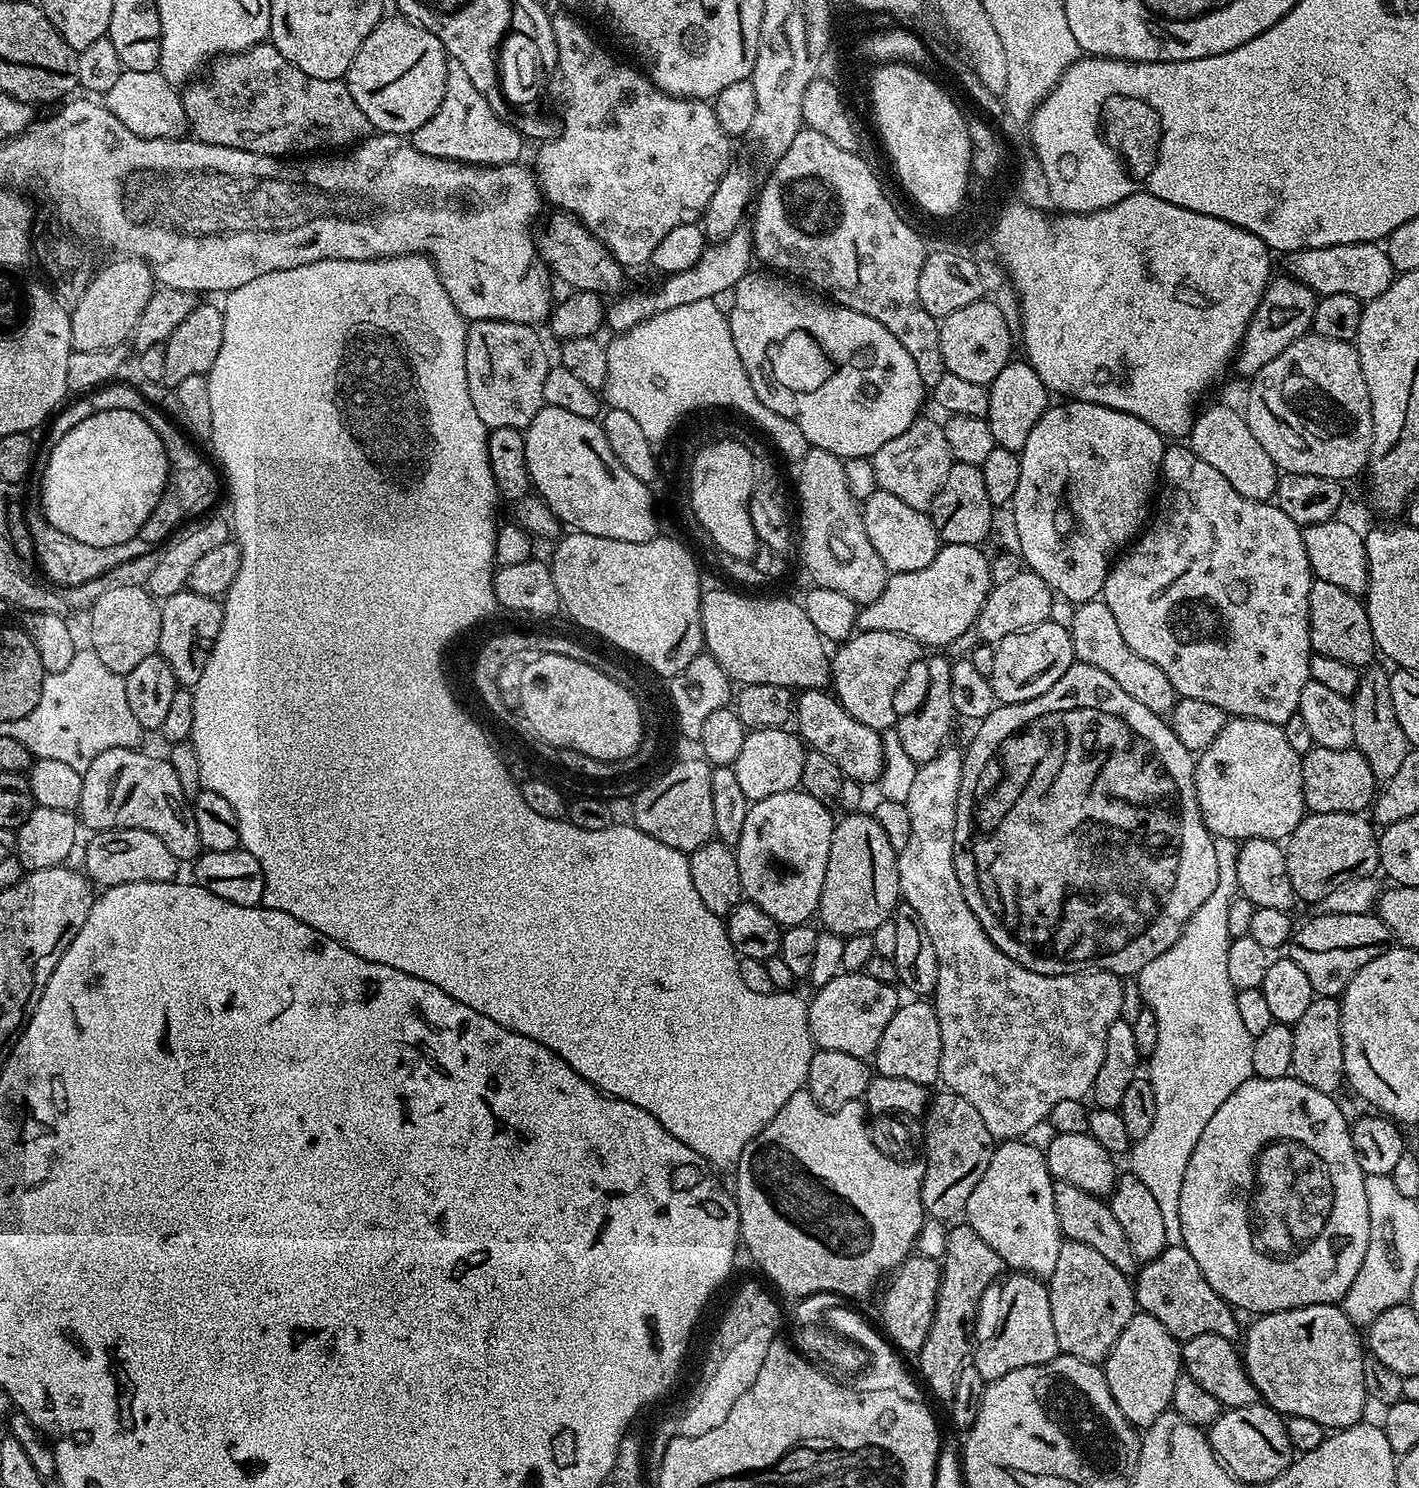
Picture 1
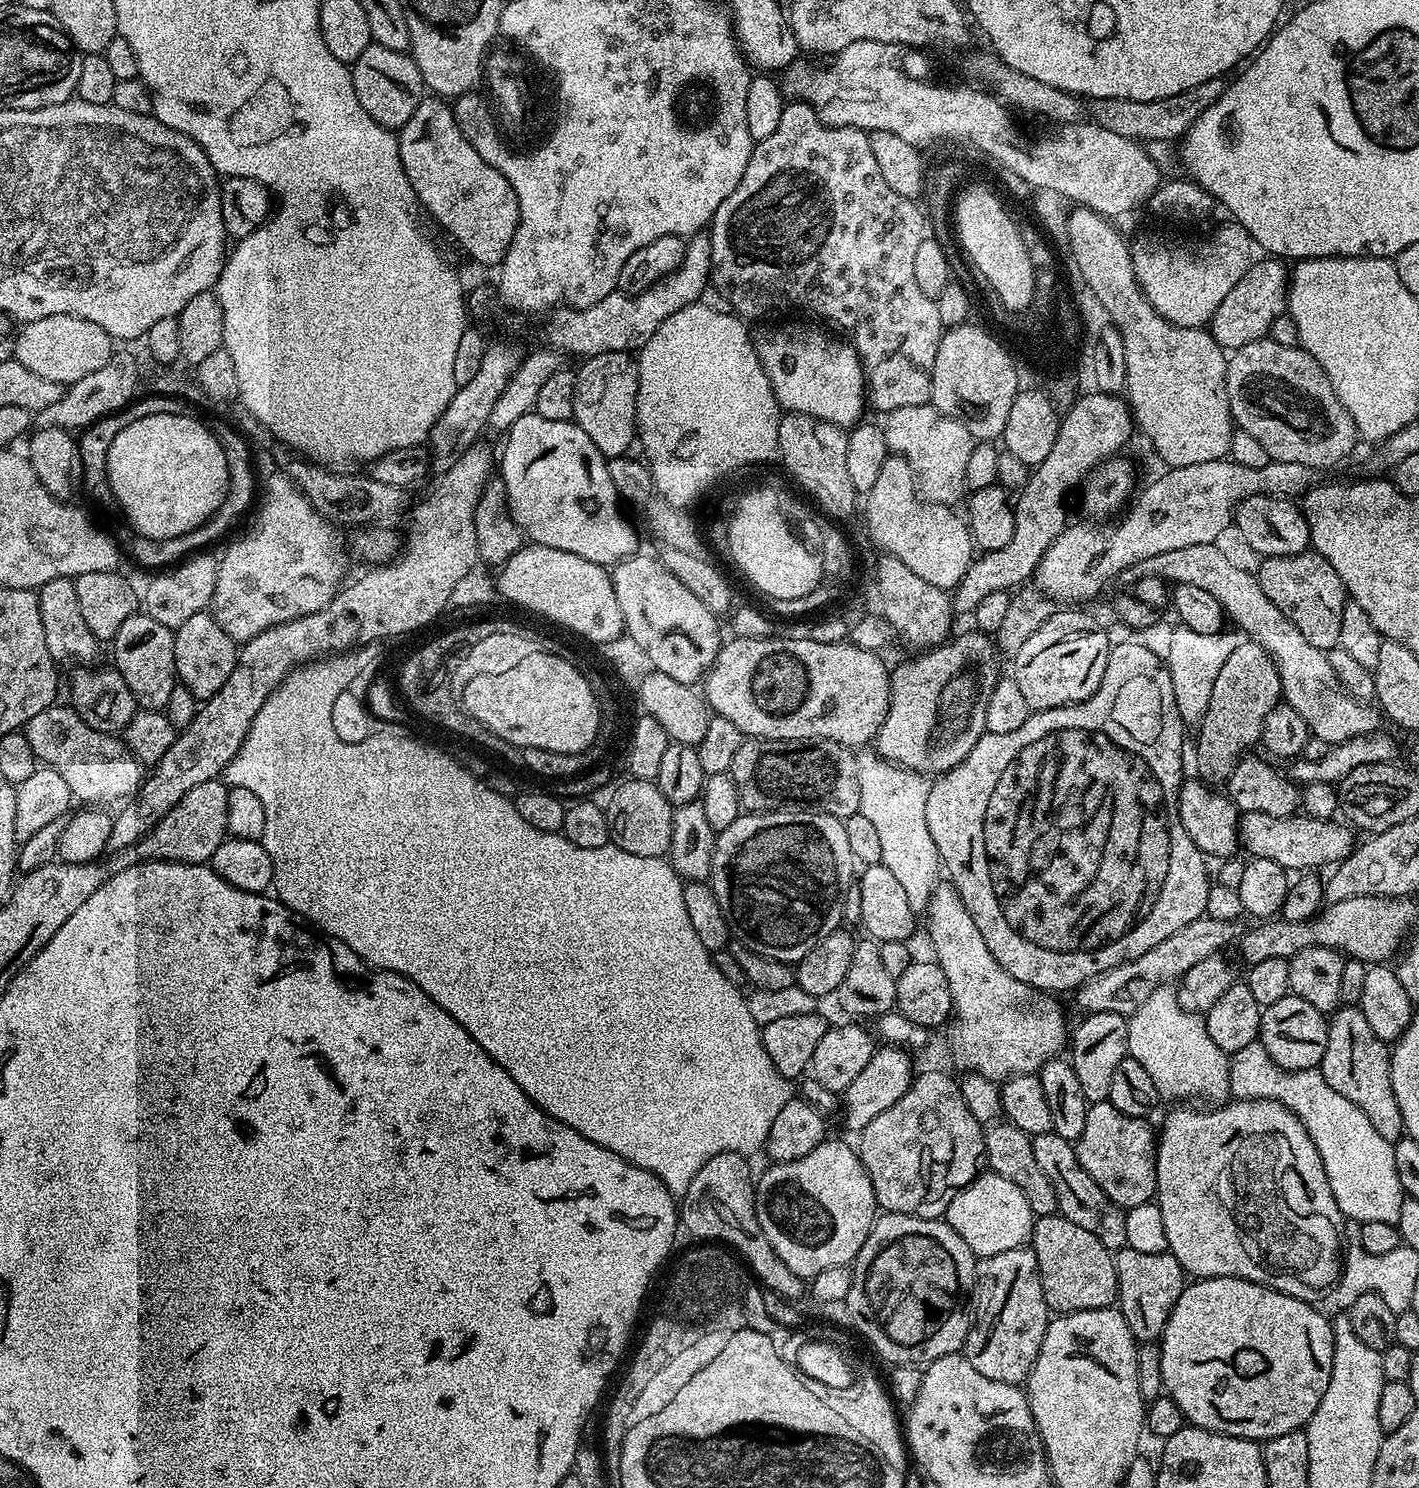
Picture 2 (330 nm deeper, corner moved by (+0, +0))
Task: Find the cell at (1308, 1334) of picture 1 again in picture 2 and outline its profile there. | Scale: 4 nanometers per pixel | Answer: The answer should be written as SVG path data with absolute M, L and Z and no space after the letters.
M1209 1276L1196 1278L1182 1290L1174 1310L1170 1310L1170 1318L1164 1327L1164 1333L1158 1341L1160 1357L1162 1358L1162 1382L1164 1392L1176 1403L1178 1410L1184 1415L1185 1421L1191 1427L1210 1430L1227 1436L1237 1436L1263 1442L1278 1438L1278 1434L1299 1432L1305 1427L1308 1420L1318 1410L1326 1388L1330 1384L1331 1370L1334 1366L1334 1334L1332 1333L1332 1320L1306 1300L1296 1296L1287 1296L1265 1284L1255 1284L1237 1276Z

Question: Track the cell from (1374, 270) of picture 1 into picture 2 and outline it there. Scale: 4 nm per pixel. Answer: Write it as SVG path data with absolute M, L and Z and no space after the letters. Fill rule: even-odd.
M1257 259L1242 274L1239 282L1230 289L1230 294L1222 298L1218 310L1214 310L1210 321L1212 337L1217 340L1220 347L1225 350L1235 350L1246 346L1255 340L1267 337L1274 318L1285 315L1288 302L1289 269L1279 259ZM1281 264L1281 265L1280 265Z

